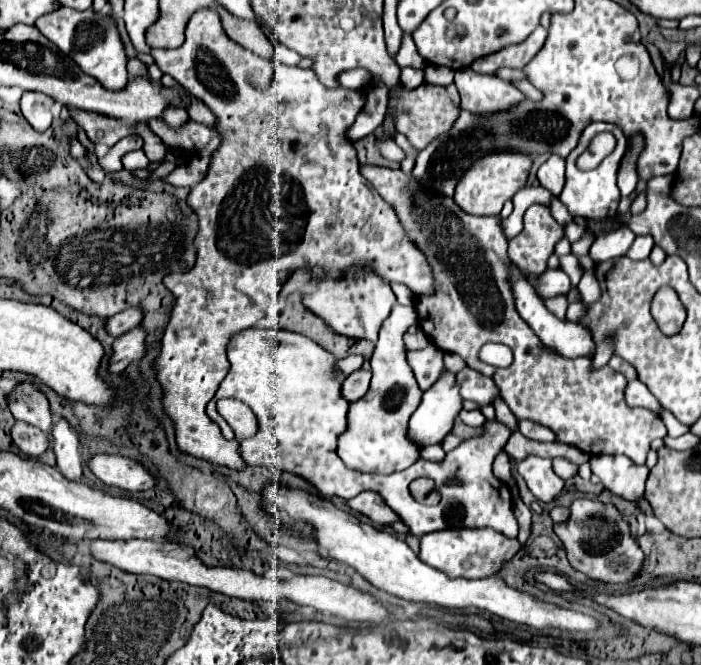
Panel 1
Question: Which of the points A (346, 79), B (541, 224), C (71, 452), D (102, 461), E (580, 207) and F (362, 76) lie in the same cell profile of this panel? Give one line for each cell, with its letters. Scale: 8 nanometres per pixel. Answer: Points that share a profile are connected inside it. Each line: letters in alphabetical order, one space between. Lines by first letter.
A F
B
C
D
E

